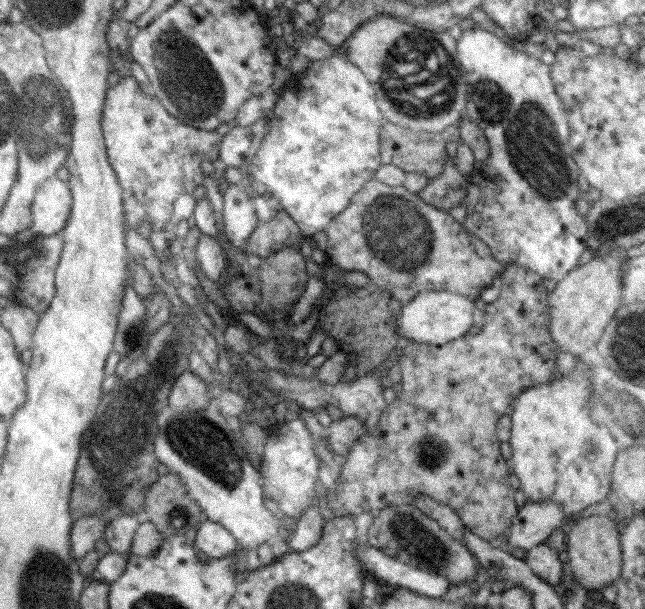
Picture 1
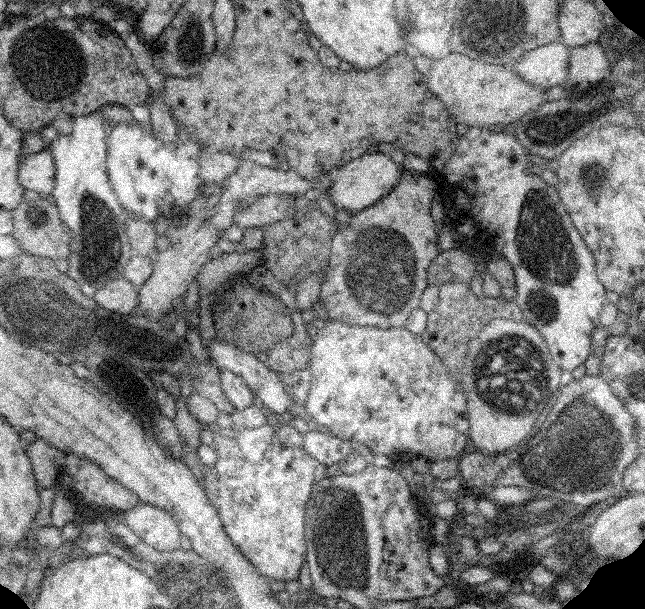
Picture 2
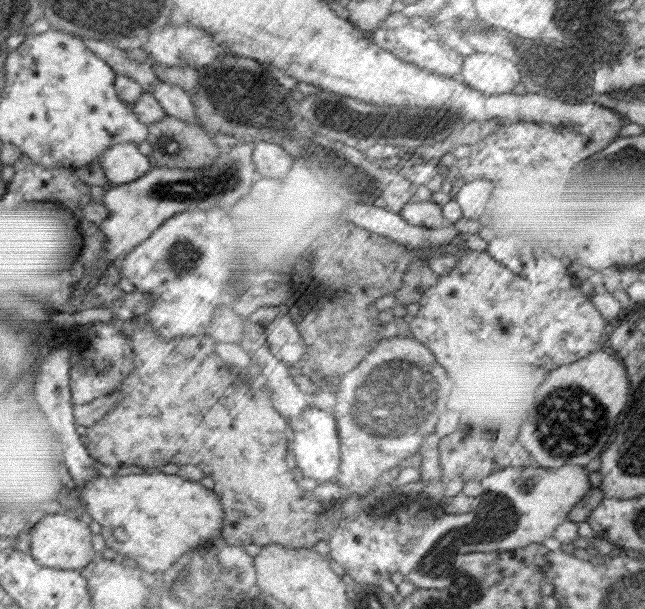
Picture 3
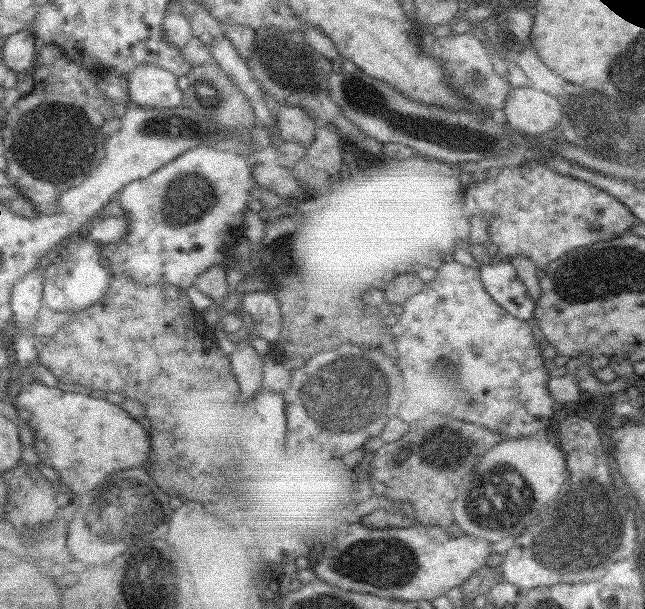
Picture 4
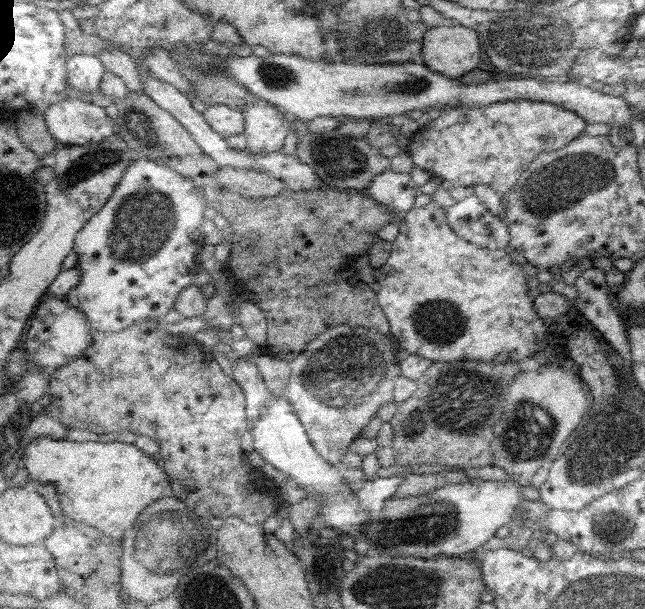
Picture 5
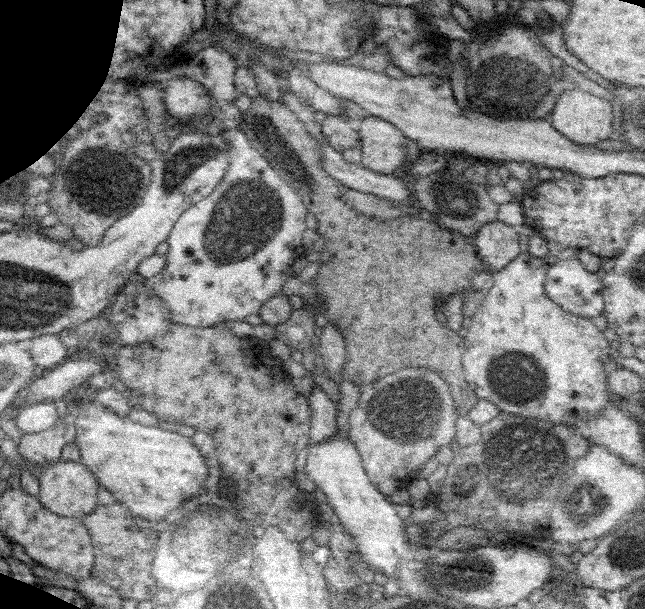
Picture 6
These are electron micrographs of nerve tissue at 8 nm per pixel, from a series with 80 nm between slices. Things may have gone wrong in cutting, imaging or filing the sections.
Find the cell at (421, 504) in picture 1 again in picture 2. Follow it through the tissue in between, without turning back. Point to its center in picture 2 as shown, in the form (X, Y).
(224, 24)

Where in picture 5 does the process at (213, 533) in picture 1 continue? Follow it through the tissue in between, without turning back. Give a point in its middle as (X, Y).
(71, 123)

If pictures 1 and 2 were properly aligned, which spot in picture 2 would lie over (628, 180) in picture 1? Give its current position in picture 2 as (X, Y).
(591, 153)

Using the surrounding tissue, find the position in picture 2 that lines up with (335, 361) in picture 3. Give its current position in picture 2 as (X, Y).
(312, 240)

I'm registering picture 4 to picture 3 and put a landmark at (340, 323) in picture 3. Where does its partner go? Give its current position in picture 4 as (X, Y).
(318, 308)

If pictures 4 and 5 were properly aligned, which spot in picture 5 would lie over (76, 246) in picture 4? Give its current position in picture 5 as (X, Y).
(47, 302)

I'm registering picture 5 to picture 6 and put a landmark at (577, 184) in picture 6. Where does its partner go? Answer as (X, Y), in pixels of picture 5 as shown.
(462, 119)

